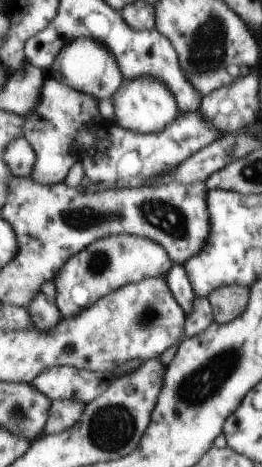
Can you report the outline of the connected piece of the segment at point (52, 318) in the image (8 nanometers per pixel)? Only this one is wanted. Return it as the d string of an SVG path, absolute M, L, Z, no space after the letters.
M47 281L47 283L43 283L41 291L26 307L33 319L34 326L39 331L53 331L62 320L61 312L56 304L56 293L55 283Z

